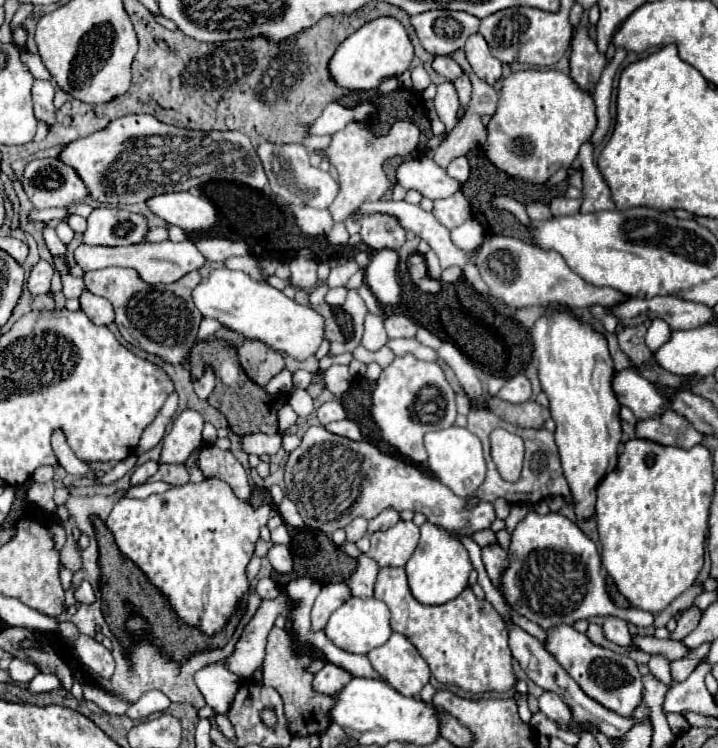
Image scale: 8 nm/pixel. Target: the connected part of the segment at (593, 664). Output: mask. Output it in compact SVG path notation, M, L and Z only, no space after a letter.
M559 624L547 630L547 650L569 672L569 676L581 686L581 690L593 700L597 700L599 704L603 704L605 708L621 716L631 716L635 706L643 702L641 676L637 672L637 664L631 658L593 644L585 634L579 634L575 628L565 626L565 624Z

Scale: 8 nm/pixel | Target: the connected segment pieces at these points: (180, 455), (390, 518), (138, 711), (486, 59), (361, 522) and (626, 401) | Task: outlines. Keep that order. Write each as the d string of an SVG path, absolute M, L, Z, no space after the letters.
M185 410L173 422L171 432L163 438L161 462L185 464L189 454L203 444L203 418L195 410Z
M383 510L379 514L379 520L369 520L369 534L375 532L375 530L387 530L389 526L393 526L395 522L399 522L399 512L397 510Z
M151 690L151 692L143 694L135 704L129 706L127 716L129 716L131 720L145 720L145 718L151 716L153 712L163 712L169 704L171 704L171 702L169 702L169 698L167 698L163 692Z
M473 34L465 44L467 60L473 72L483 78L487 84L495 84L501 78L501 62L491 54L485 38L481 34Z
M355 518L345 526L347 532L347 540L349 542L357 542L359 538L363 538L367 534L367 520L365 518Z
M637 370L615 372L611 386L619 404L631 408L639 420L659 416L665 410L657 386L641 376Z

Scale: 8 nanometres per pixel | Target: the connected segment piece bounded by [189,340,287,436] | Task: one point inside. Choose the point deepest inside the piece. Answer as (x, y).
(248, 408)

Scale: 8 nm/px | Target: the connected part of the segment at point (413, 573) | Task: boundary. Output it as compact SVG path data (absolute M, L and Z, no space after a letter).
M425 522L421 526L419 544L417 544L413 556L409 558L409 562L405 564L411 594L421 604L437 606L437 604L445 604L445 602L453 600L455 596L459 596L463 586L467 586L467 582L469 582L471 570L473 570L473 566L471 566L469 554L455 536L447 534L447 530L443 530L441 526L431 526L431 522Z

